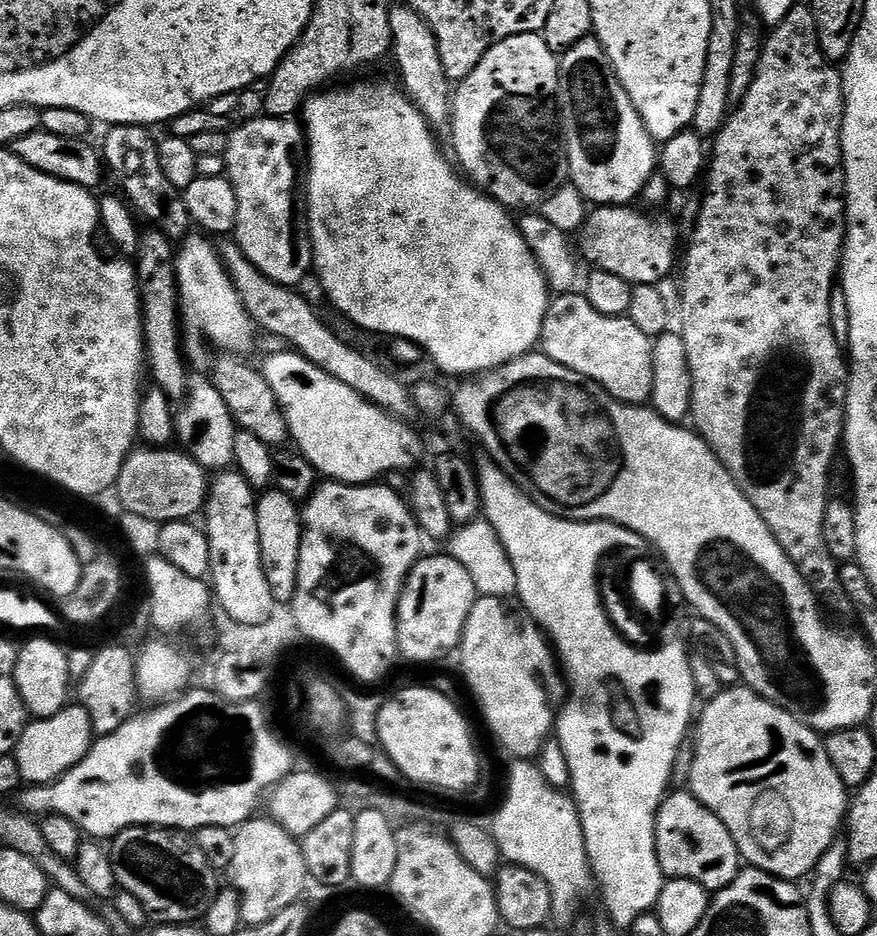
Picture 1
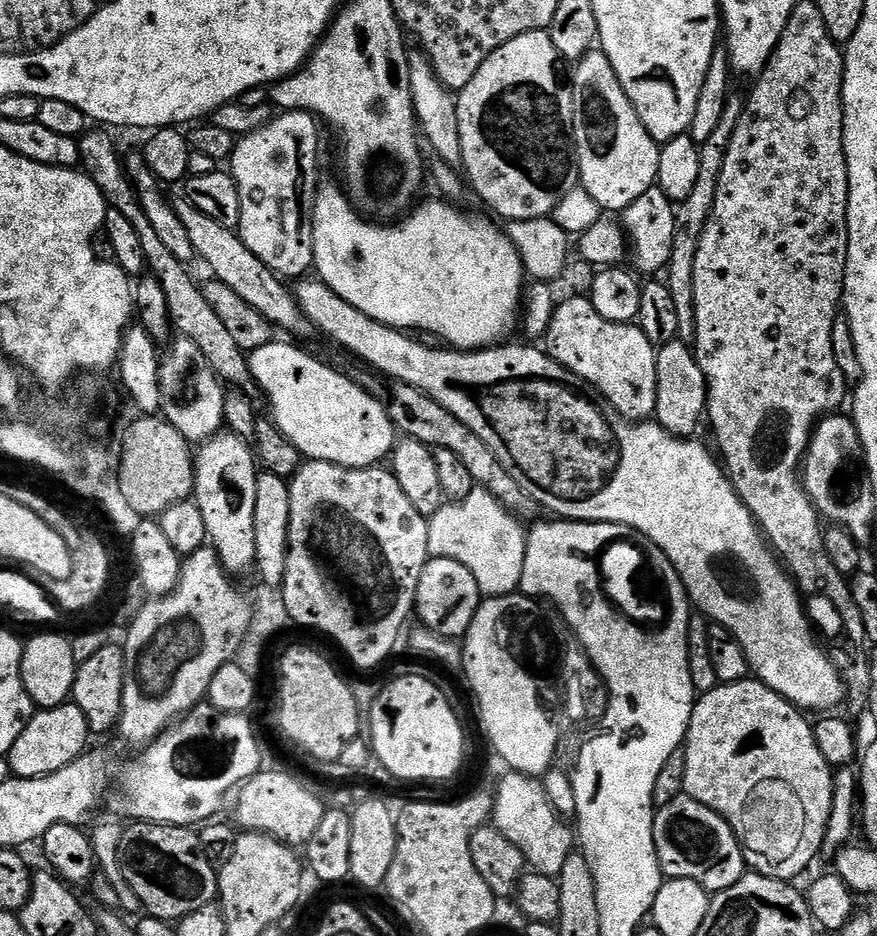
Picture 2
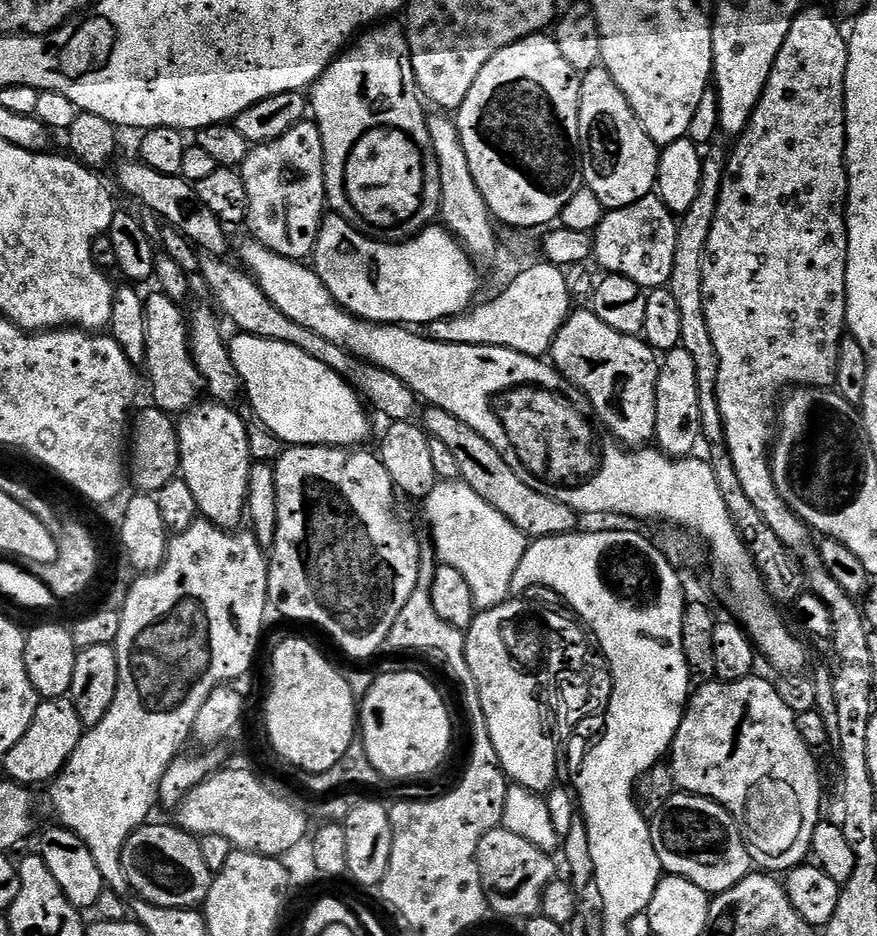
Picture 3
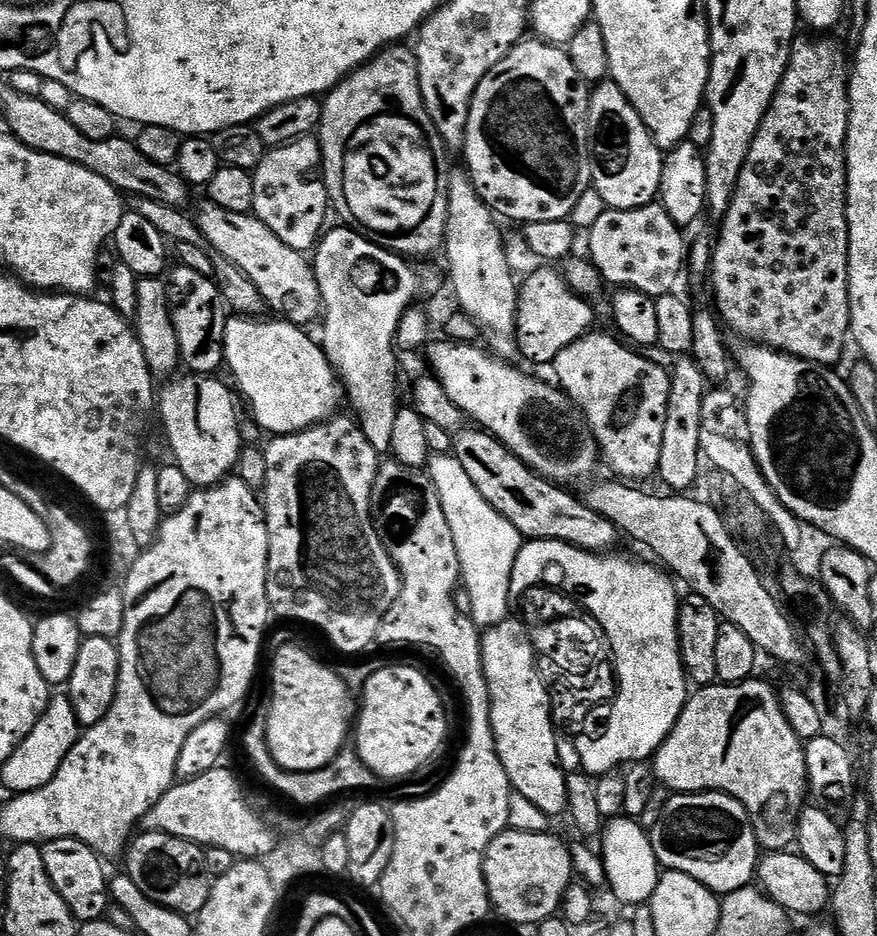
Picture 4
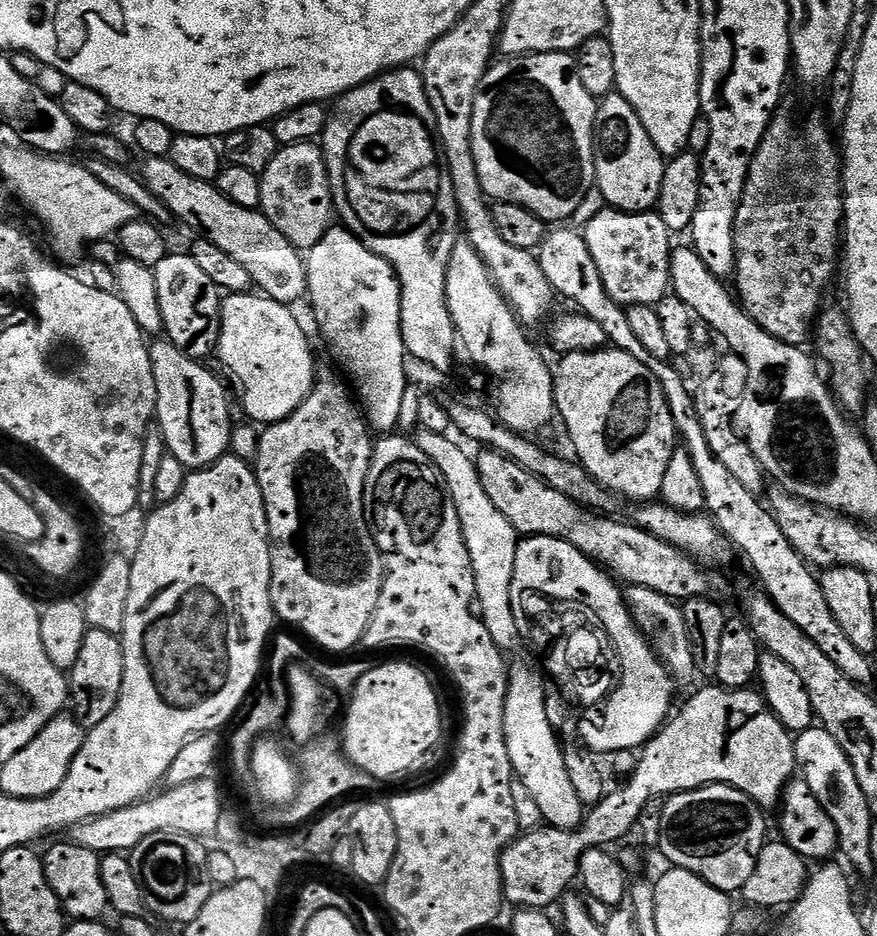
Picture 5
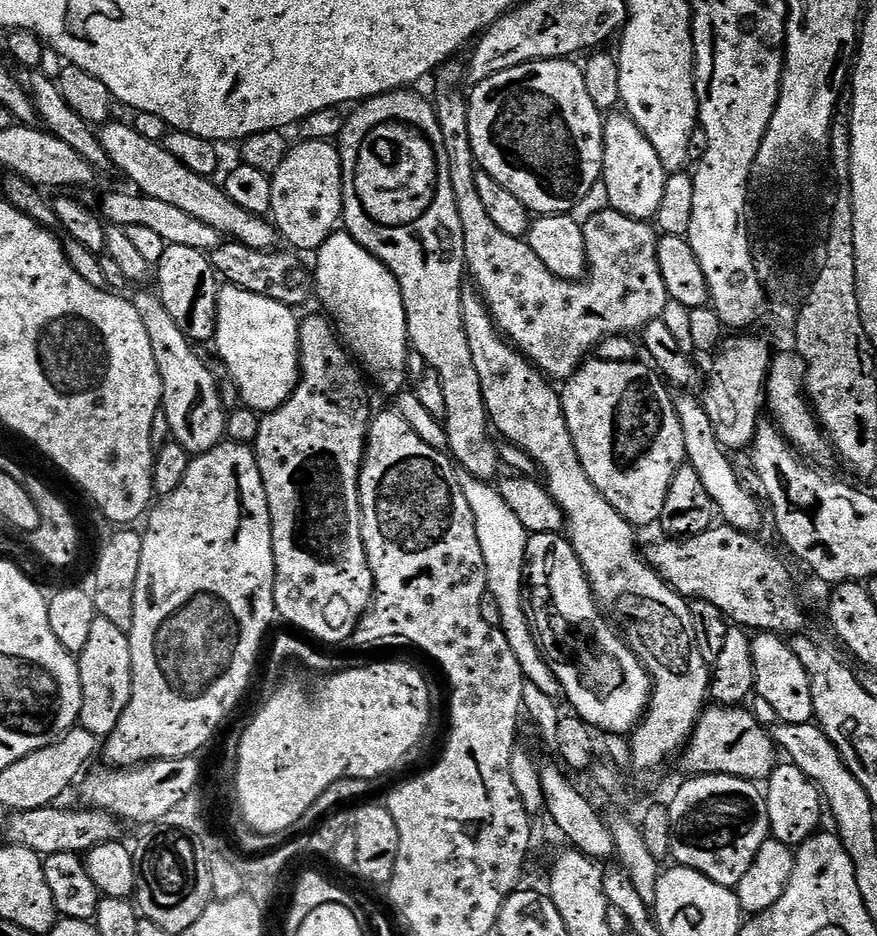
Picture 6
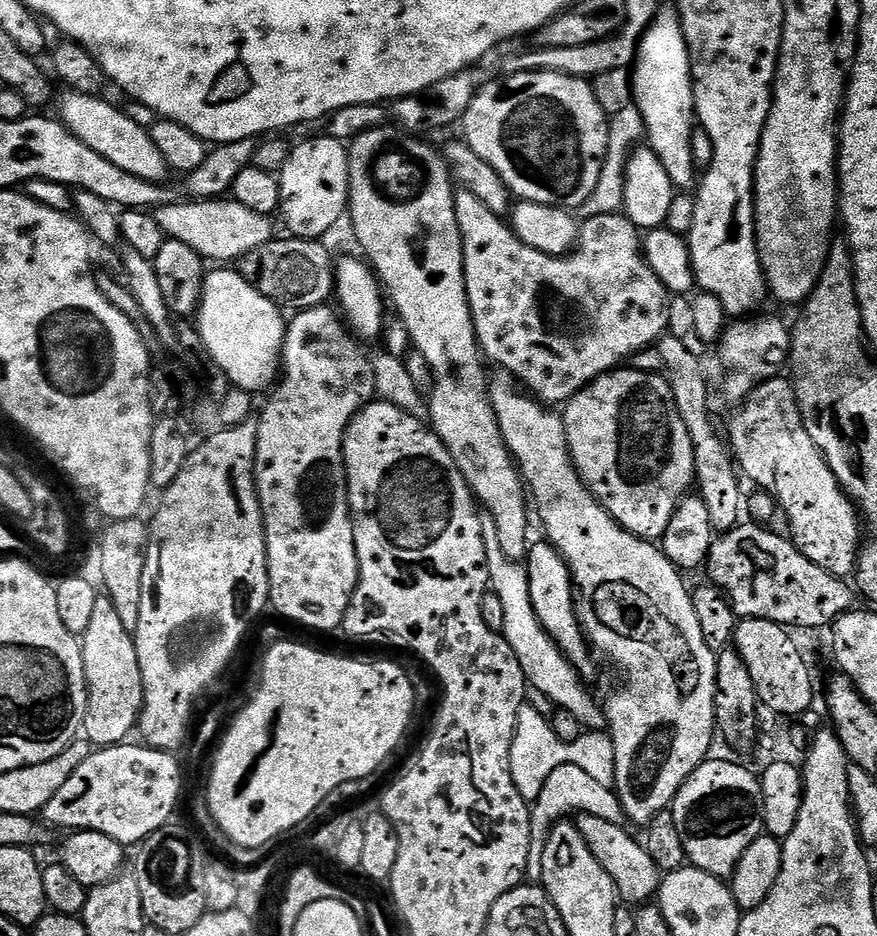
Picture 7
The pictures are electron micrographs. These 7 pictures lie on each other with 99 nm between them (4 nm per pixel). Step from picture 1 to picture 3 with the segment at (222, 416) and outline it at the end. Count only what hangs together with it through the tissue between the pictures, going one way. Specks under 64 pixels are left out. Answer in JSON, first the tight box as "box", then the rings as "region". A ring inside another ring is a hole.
{"box":[143,290,206,414],"region":[[[159,290],[147,293],[144,305],[146,306],[146,358],[143,367],[148,368],[148,384],[152,387],[151,403],[166,413],[183,414],[188,409],[196,407],[206,388],[192,357],[192,344],[188,341],[190,324],[186,319],[186,312],[180,309],[183,307],[177,301],[170,299]]]}

